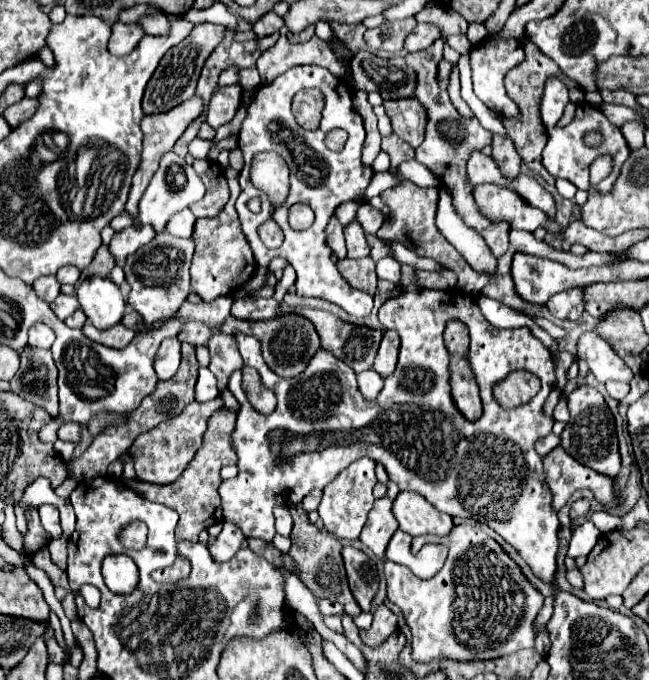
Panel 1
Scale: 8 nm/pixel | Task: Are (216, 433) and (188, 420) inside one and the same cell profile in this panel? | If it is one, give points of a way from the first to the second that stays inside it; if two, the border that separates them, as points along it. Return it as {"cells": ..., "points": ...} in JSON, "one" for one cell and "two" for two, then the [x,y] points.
{"cells":"two","points":[[180,477],[191,462],[191,459],[195,456],[195,453],[201,448],[203,435],[207,430],[207,421],[215,411],[222,409],[224,406]]}

